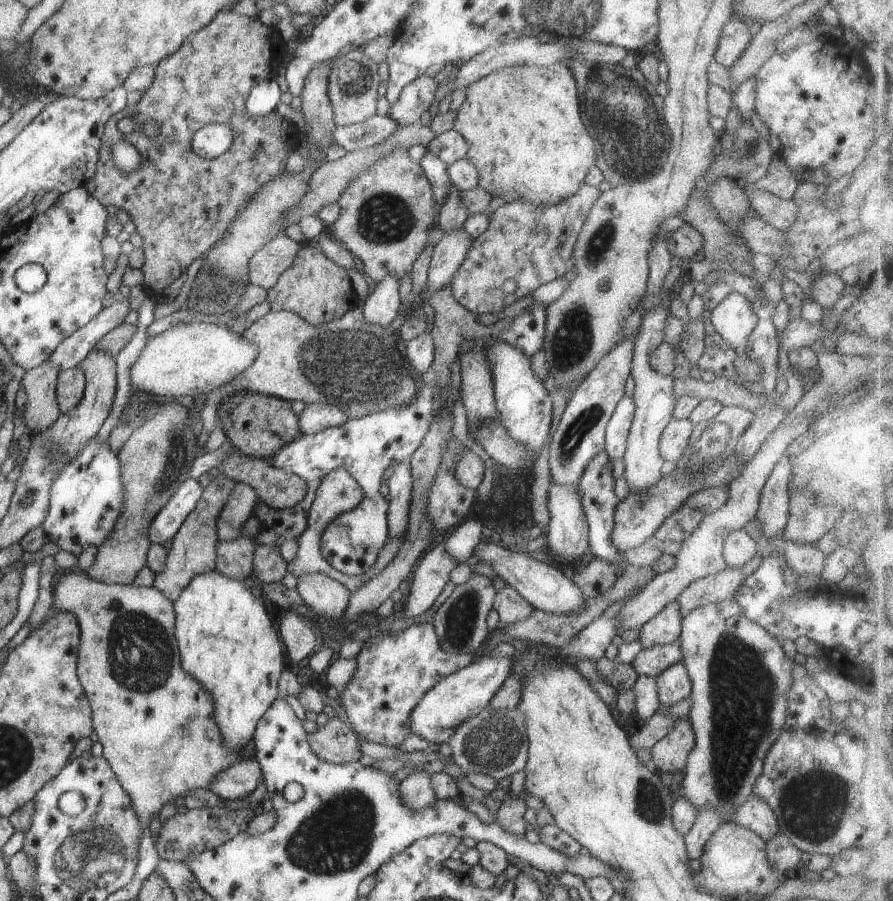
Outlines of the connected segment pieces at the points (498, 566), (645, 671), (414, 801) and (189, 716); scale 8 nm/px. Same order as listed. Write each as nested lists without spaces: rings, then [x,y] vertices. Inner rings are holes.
[[[480,541],[472,551],[471,556],[484,561],[494,568],[494,572],[505,580],[505,584],[514,587],[518,594],[534,609],[549,613],[571,613],[582,608],[585,603],[584,593],[568,576],[566,570],[532,558],[528,553],[519,553],[502,547],[498,543]]]
[[[654,645],[642,649],[631,662],[632,668],[638,675],[656,678],[672,663],[681,661],[682,651],[678,646]]]
[[[432,765],[407,773],[406,778],[399,782],[399,793],[403,803],[417,811],[431,805],[436,799],[436,793],[431,783]]]
[[[78,569],[62,571],[51,590],[56,613],[66,611],[77,618],[80,629],[77,675],[93,710],[93,727],[103,746],[102,756],[132,799],[143,829],[166,803],[173,802],[177,796],[183,797],[189,790],[206,789],[214,775],[219,775],[236,761],[254,755],[250,745],[240,751],[227,748],[215,721],[213,698],[180,668],[181,658],[173,633],[174,605],[162,592],[153,586],[103,583]]]

